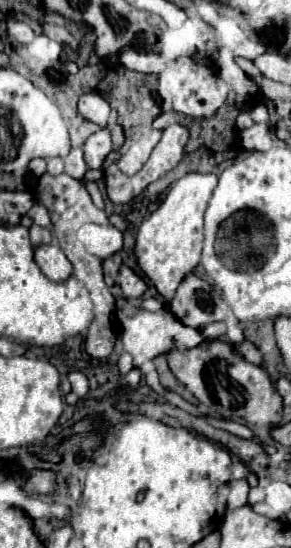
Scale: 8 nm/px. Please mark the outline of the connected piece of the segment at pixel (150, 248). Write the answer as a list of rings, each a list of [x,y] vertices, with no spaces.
[[[188,172],[178,182],[174,182],[164,198],[164,202],[154,210],[136,230],[136,258],[142,272],[152,280],[156,290],[170,300],[176,288],[200,262],[202,240],[204,240],[204,212],[208,200],[216,188],[218,176],[208,172]]]

